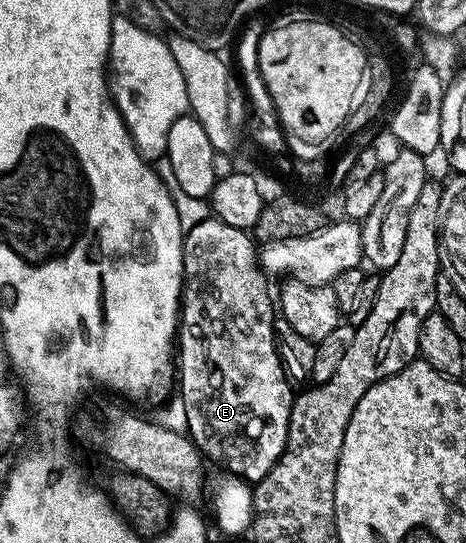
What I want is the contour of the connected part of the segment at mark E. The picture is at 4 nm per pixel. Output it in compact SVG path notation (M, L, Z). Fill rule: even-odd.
M209 216L202 223L196 224L191 230L185 231L182 239L182 309L180 311L180 325L176 335L176 378L180 383L180 397L184 402L187 412L187 431L199 450L211 463L222 466L225 473L235 474L238 478L251 484L257 484L272 472L272 468L280 460L280 456L286 447L288 440L288 428L290 427L290 413L296 397L292 389L292 383L286 377L286 369L282 361L278 359L278 343L274 341L274 320L276 306L270 303L270 290L266 287L267 275L260 269L260 254L256 249L256 242L247 231L240 228L232 228L232 224L224 224L218 218Z

